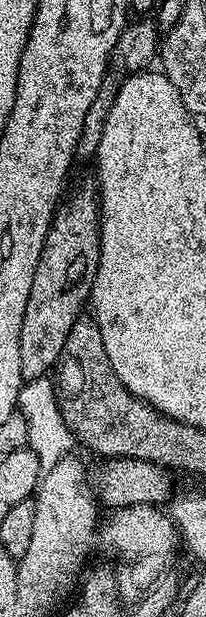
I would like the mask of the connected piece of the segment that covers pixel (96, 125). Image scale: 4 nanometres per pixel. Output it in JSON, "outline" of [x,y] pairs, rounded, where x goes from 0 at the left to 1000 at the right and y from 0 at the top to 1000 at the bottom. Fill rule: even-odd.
{"outline":[[[714,26],[680,28],[670,32],[621,34],[587,52],[587,58],[568,65],[568,71],[549,78],[539,96],[519,105],[519,120],[490,130],[490,143],[471,149],[451,169],[432,169],[432,182],[413,182],[413,201],[393,207],[393,220],[364,241],[369,251],[379,251],[388,258],[456,258],[466,251],[476,251],[481,235],[490,233],[490,224],[500,220],[500,198],[515,196],[529,188],[529,182],[549,175],[549,162],[568,156],[568,149],[583,143],[607,136],[607,130],[626,130],[655,120],[689,120],[718,110],[748,109],[733,105],[743,105],[748,100],[757,105],[777,88],[777,44]]]}

